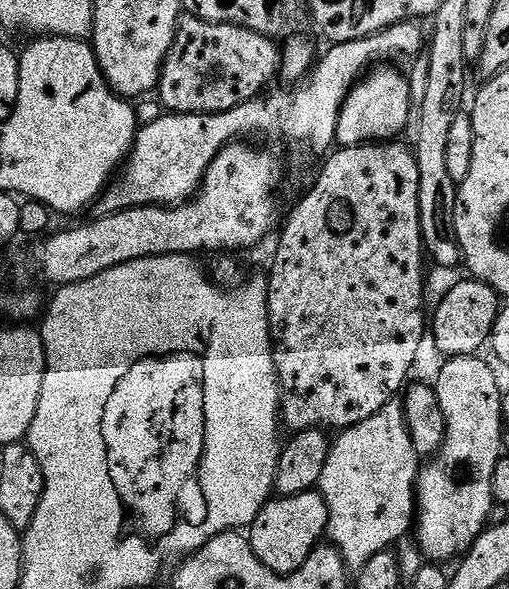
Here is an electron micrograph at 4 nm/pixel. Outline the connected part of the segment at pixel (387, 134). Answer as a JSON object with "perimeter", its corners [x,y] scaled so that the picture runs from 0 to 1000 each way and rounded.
{"perimeter":[[[739,110],[682,154],[658,226],[658,239],[668,250],[766,241],[786,233],[784,226],[798,217],[806,200],[809,205],[806,143],[792,126],[784,127],[768,112],[774,110]]]}

